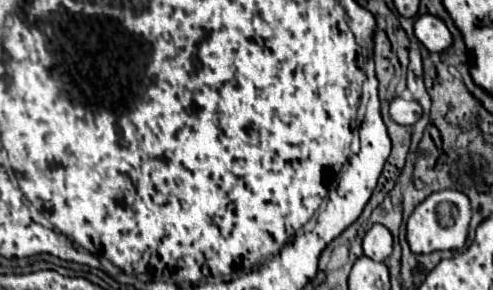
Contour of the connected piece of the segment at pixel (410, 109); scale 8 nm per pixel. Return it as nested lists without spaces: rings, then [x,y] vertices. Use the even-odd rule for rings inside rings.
[[[395,97],[391,101],[389,115],[399,125],[413,125],[417,121],[417,117],[421,117],[421,105],[417,105],[417,101],[413,101],[413,99]]]

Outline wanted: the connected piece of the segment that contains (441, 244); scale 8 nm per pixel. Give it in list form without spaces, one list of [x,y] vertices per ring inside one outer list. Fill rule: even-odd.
[[[457,189],[435,191],[421,205],[417,205],[413,215],[409,217],[407,243],[415,253],[461,249],[469,235],[469,221],[471,221],[471,201],[465,193]]]

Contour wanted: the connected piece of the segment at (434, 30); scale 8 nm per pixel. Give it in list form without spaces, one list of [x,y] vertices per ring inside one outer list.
[[[421,15],[415,21],[415,37],[429,51],[445,51],[453,45],[453,35],[447,25],[435,15]]]

